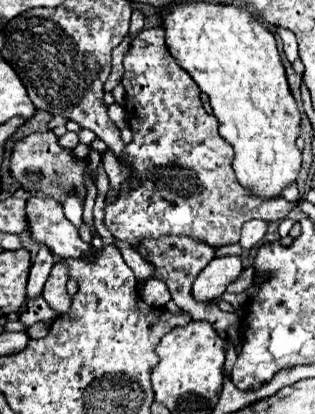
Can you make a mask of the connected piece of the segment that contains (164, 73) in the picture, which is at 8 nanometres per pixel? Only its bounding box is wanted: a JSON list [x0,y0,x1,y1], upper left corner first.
[106,26,296,248]

